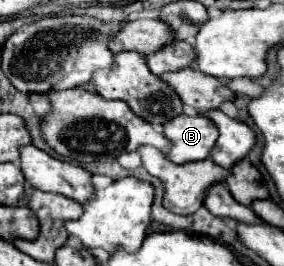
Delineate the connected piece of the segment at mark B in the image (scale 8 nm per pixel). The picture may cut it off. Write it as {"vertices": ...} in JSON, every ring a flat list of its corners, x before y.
{"vertices":[[201,114,175,116,163,126,163,134,171,142,167,158,175,164,205,160,217,140,215,124]]}

